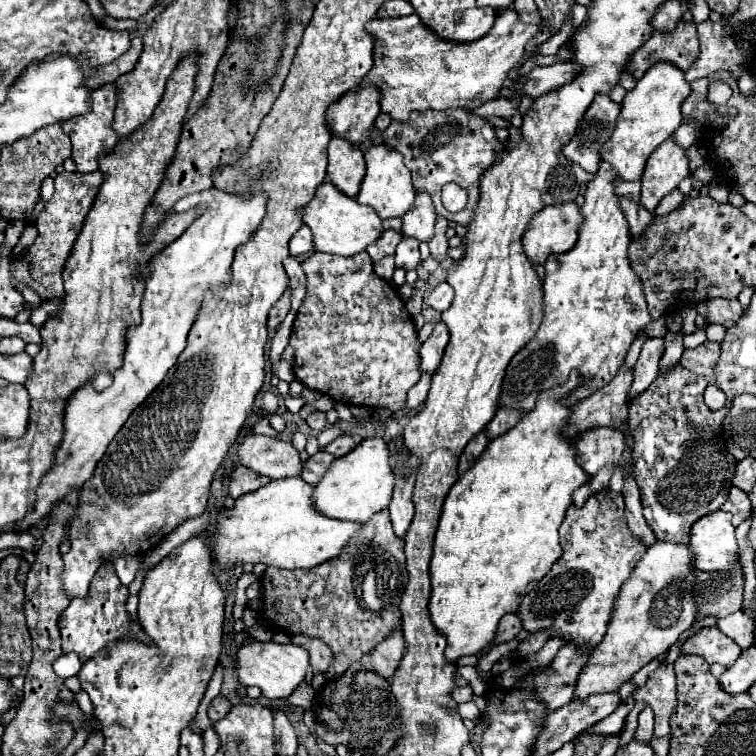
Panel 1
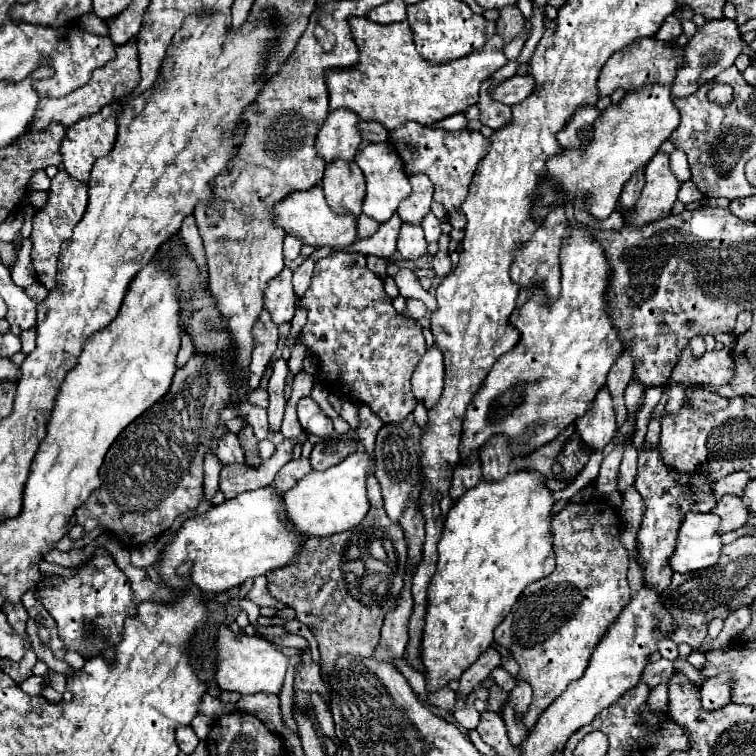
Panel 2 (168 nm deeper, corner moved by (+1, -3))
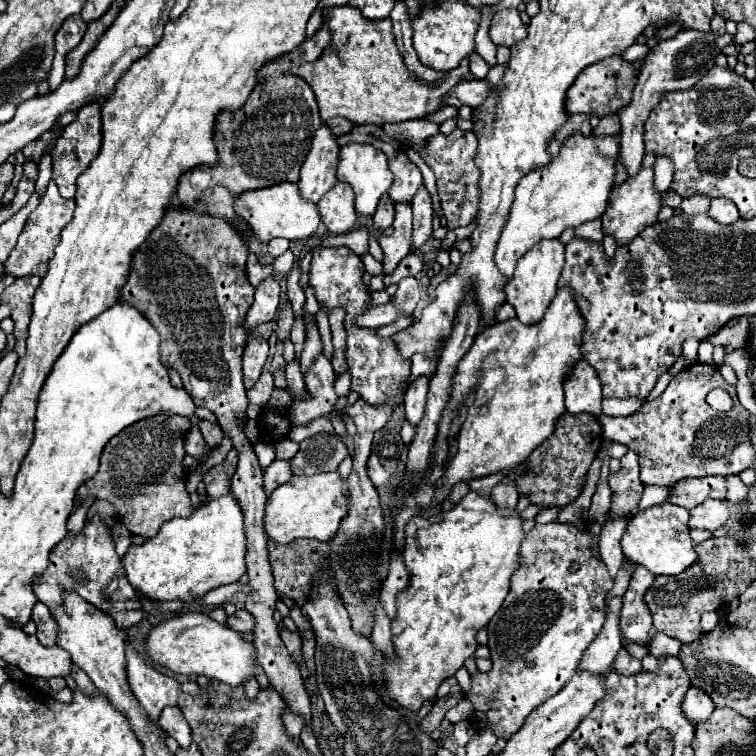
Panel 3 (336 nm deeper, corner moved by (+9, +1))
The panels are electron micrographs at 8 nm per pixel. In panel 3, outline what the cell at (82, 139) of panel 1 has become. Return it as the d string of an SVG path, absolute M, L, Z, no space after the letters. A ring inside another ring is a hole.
M96 102L84 106L78 110L76 114L76 120L70 122L62 136L56 140L56 146L52 150L52 178L60 190L60 194L64 198L74 198L74 192L76 192L76 178L88 168L90 160L98 156L98 150L100 150L100 144L102 144L102 116L100 116L100 110L102 106Z

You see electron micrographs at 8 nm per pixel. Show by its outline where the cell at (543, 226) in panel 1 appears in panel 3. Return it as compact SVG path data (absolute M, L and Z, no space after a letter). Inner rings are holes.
M558 238L552 240L540 240L540 244L532 246L516 264L516 272L512 274L512 280L504 286L506 302L516 308L516 316L524 324L534 324L542 320L546 308L550 306L552 298L558 290L558 278L564 266L564 244Z

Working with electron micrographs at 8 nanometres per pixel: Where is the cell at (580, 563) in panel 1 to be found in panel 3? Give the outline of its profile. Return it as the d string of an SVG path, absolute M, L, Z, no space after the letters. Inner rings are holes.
M536 524L522 542L520 560L522 566L512 576L510 592L488 624L492 670L486 674L474 674L472 688L466 694L474 704L472 720L476 728L494 726L498 738L510 738L536 706L554 696L576 674L586 648L594 642L606 622L604 598L614 586L614 578L608 574L606 564L594 554L590 532L578 530L570 524ZM574 564L578 570L572 570Z

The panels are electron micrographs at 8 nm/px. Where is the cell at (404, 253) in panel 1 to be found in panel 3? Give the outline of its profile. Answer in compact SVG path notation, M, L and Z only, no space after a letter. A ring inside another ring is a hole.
M396 204L396 218L392 224L392 234L380 236L380 246L384 252L384 272L390 274L398 262L412 252L412 208L410 204Z

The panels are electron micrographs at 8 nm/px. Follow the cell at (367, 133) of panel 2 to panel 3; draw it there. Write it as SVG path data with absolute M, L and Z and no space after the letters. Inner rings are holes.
M334 118L334 120L328 120L326 124L332 128L332 132L334 132L336 136L348 134L348 132L354 128L354 124L352 124L350 120L344 120L344 118Z

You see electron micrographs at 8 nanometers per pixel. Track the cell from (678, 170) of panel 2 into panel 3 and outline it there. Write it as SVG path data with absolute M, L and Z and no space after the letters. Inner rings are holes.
M658 156L654 162L654 174L656 174L656 188L660 192L666 192L672 184L674 176L674 162L668 156Z

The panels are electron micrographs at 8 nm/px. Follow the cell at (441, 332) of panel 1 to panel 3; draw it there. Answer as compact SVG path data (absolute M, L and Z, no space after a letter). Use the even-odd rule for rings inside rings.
M420 376L414 382L410 382L406 394L404 394L404 410L406 410L406 418L412 424L418 424L424 416L424 408L426 408L426 394L428 394L428 384L430 384L430 376Z

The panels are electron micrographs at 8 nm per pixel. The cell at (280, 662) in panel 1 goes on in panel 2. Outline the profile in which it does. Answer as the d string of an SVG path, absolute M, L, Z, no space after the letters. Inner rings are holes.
M220 626L216 632L214 652L216 652L214 682L220 690L230 690L238 694L256 694L256 692L278 694L280 692L288 668L288 658L272 642L264 640L262 636L234 634L228 626Z

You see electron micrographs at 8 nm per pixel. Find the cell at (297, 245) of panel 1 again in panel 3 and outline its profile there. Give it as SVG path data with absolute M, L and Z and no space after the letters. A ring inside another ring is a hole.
M284 238L270 240L270 242L268 242L268 254L274 256L274 258L278 258L280 254L284 254L284 252L288 250L288 246L290 246L290 240L284 240Z

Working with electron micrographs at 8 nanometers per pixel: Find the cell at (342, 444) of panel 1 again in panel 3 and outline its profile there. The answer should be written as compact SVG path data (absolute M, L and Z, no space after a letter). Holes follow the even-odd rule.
M334 434L314 436L300 442L298 454L290 460L294 474L312 476L316 472L332 472L338 464L350 456L348 448Z

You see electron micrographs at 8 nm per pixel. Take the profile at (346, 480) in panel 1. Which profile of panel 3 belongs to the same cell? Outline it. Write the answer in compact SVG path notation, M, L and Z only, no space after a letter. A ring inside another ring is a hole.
M324 472L314 476L292 476L286 484L276 488L266 504L264 526L268 538L278 544L288 544L296 538L314 538L328 542L334 538L340 522L348 516L350 498L344 494L344 478L340 472Z

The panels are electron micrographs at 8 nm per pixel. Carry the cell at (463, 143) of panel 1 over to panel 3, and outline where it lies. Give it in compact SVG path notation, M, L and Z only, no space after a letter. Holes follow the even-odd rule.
M456 128L452 134L436 134L426 140L420 156L434 170L438 182L440 206L446 216L446 228L454 230L458 226L468 226L478 212L478 178L480 170L474 162L478 148L478 138L474 132L464 132Z

